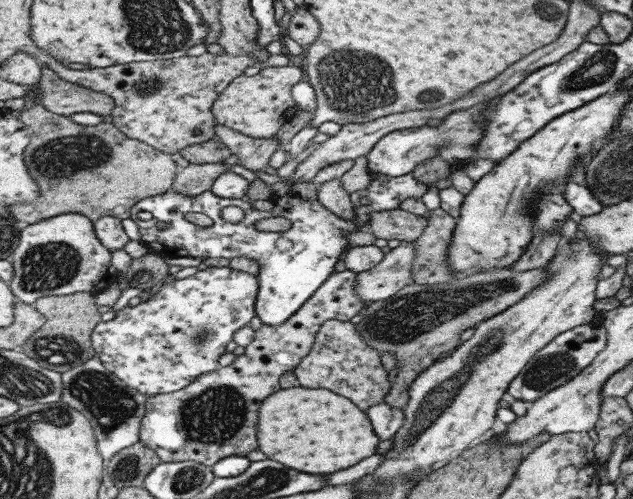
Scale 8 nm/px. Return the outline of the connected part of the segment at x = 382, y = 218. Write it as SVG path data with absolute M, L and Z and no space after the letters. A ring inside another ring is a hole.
M391 209L371 211L368 231L375 239L413 242L420 238L426 226L426 217L417 216L405 210Z

